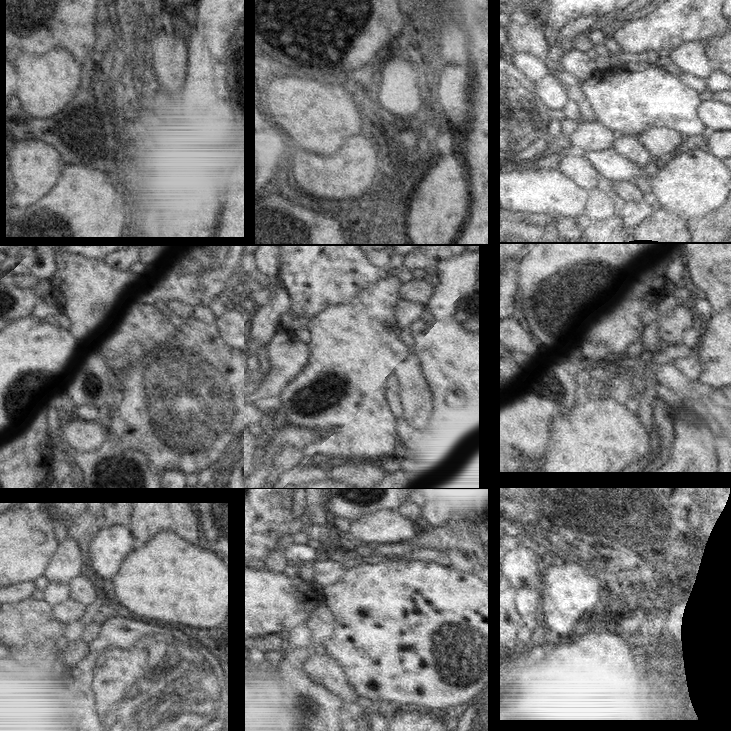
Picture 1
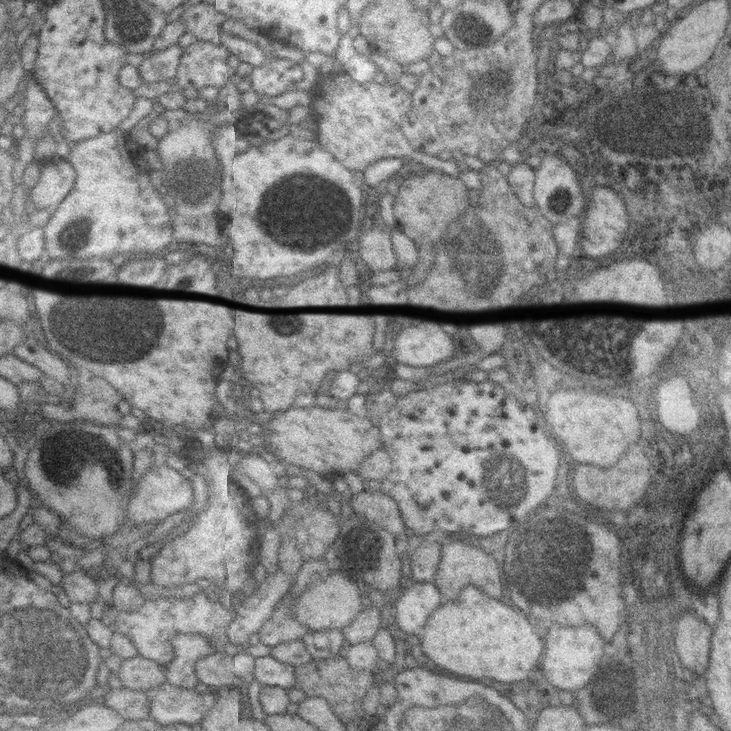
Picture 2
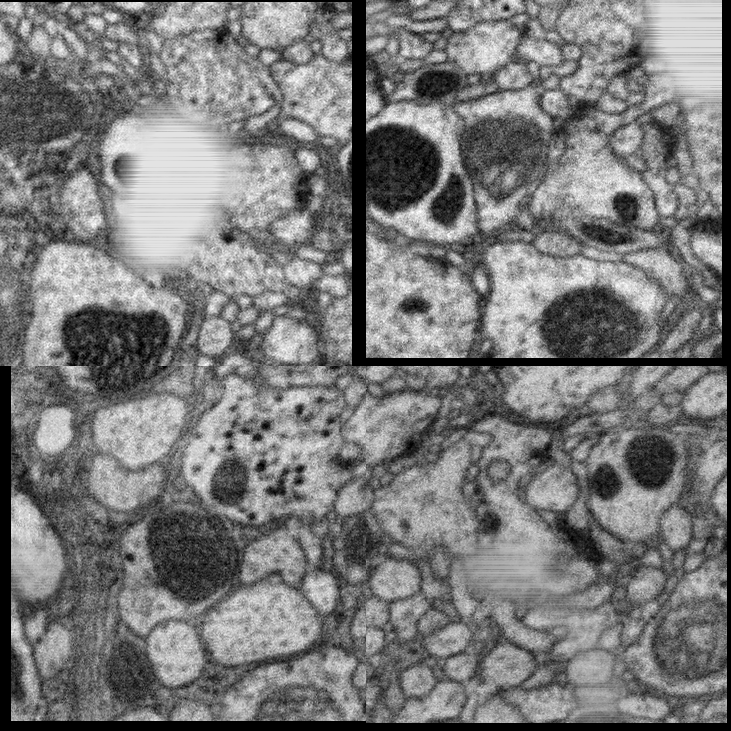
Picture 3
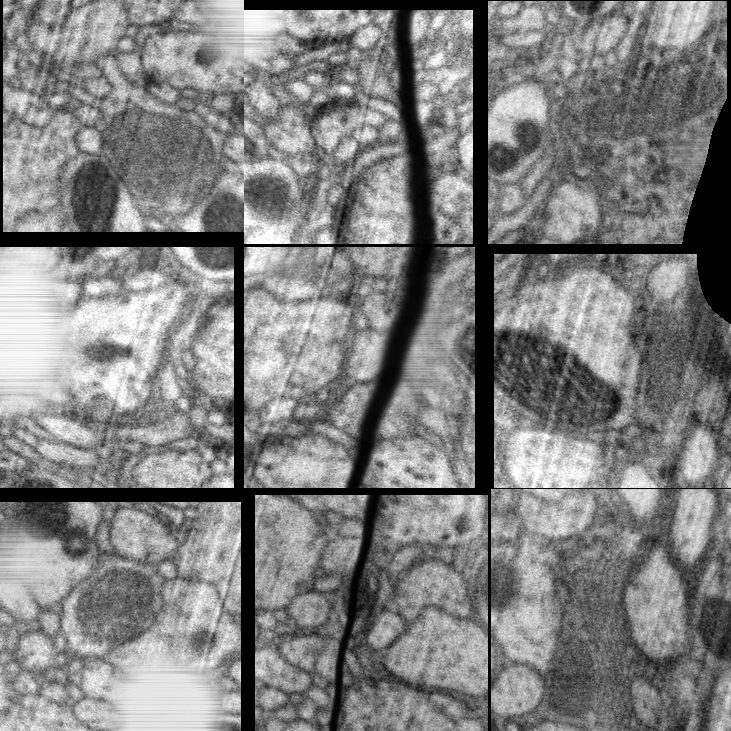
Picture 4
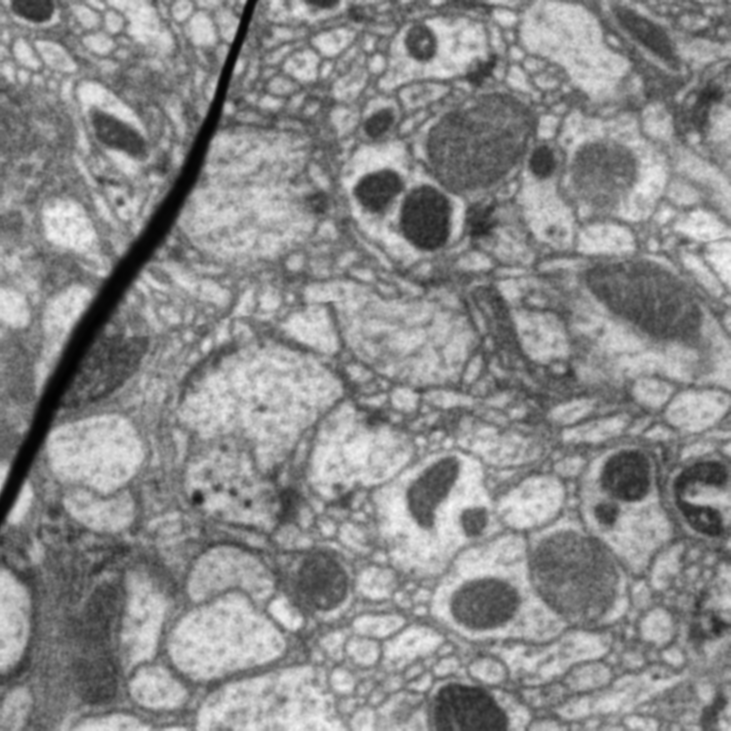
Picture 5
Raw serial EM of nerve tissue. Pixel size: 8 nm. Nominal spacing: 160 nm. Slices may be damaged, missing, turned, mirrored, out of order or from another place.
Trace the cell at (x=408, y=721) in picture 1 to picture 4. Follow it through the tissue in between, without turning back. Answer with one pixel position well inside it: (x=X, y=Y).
(x=432, y=584)

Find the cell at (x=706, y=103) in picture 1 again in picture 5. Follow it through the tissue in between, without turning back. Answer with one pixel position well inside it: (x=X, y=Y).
(x=416, y=642)

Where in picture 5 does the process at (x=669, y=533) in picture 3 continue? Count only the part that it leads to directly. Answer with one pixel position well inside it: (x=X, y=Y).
(x=666, y=570)

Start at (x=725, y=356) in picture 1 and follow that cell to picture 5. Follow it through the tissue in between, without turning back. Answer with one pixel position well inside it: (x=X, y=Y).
(x=352, y=450)

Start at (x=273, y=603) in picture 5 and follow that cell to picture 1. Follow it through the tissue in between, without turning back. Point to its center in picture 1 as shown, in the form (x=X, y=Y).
(x=110, y=546)

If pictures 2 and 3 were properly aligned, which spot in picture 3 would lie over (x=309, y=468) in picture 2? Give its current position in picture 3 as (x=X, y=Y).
(x=411, y=444)

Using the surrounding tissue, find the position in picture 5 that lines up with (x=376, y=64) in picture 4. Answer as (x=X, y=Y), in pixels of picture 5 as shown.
(x=254, y=41)

